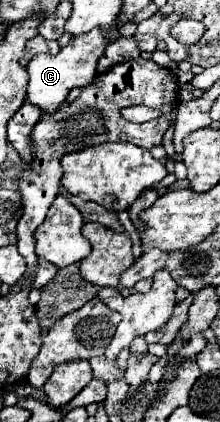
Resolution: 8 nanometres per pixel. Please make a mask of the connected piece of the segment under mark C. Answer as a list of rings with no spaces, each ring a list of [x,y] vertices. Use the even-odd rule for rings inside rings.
[[[91,30],[89,34],[81,34],[73,38],[65,48],[61,48],[55,56],[53,54],[37,54],[29,66],[29,84],[27,84],[27,100],[37,104],[43,112],[55,112],[59,104],[65,100],[71,88],[87,86],[93,82],[97,74],[97,60],[105,52],[105,34],[101,30]]]

